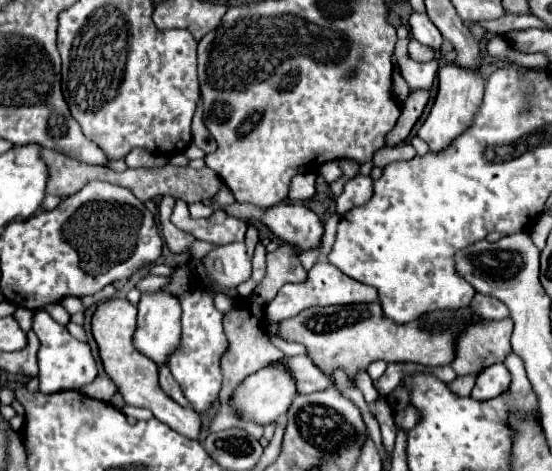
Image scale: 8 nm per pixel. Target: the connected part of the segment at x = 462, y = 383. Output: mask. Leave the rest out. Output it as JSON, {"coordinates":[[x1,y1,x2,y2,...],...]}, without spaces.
{"coordinates":[[458,376,452,384,450,384,450,388,456,392,456,394,470,394,470,390,474,388,474,376,470,378,470,376]]}

